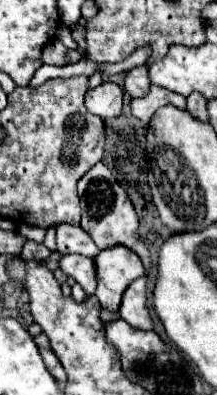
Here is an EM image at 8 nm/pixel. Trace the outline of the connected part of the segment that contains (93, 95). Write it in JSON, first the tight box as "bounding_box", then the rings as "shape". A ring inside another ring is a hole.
{"bounding_box":[85,81,123,119],"shape":[[[105,81],[85,93],[85,107],[89,113],[99,115],[101,119],[119,117],[123,105],[123,89],[117,83]]]}

